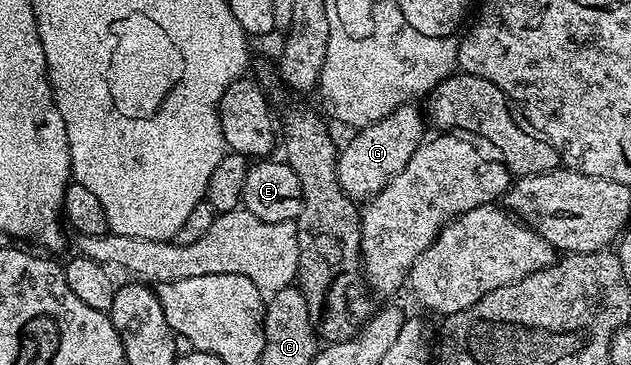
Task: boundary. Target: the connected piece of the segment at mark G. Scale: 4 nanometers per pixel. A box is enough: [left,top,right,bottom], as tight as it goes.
[336,103,426,203]

